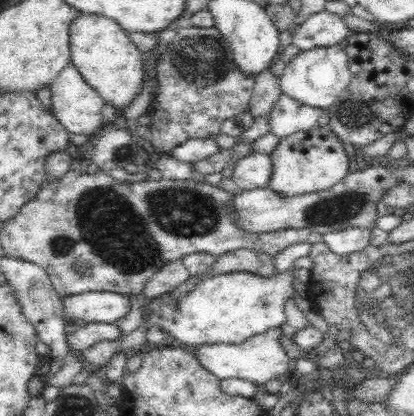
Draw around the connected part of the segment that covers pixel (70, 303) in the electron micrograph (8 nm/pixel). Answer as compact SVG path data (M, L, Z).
M83 292L77 296L61 297L62 316L71 321L78 318L87 323L111 324L123 319L132 303L130 298L113 292Z

